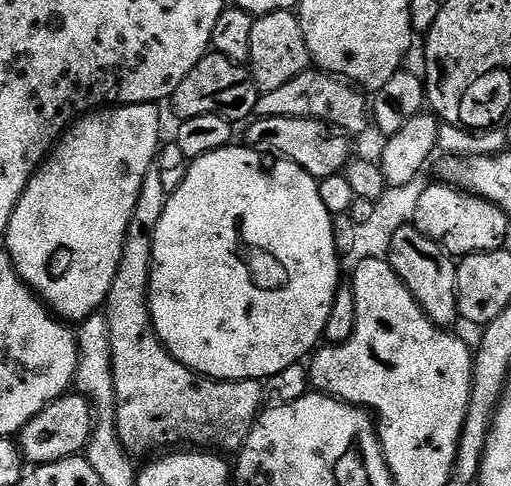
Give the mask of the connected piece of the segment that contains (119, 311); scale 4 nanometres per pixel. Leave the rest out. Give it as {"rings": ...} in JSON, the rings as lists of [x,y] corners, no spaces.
{"rings":[[[156,168],[149,170],[147,176],[143,176],[143,188],[139,188],[139,200],[135,204],[135,212],[131,216],[131,224],[127,228],[127,236],[123,244],[119,268],[115,272],[115,280],[111,280],[111,292],[107,296],[103,307],[105,319],[111,328],[111,360],[113,361],[113,379],[115,380],[115,392],[117,393],[117,431],[119,432],[119,440],[123,444],[123,448],[131,456],[149,454],[152,450],[161,452],[166,448],[204,448],[209,452],[224,452],[223,450],[237,452],[240,451],[241,446],[247,440],[253,423],[257,421],[257,415],[263,409],[262,383],[257,380],[251,382],[218,382],[215,378],[205,378],[201,374],[196,374],[194,370],[187,368],[183,364],[179,364],[179,360],[175,360],[170,356],[169,350],[161,343],[153,327],[153,317],[149,311],[149,273],[153,267],[153,237],[155,236],[155,228],[159,224],[159,216],[163,216],[166,197],[163,180],[159,177],[159,172]]]}

